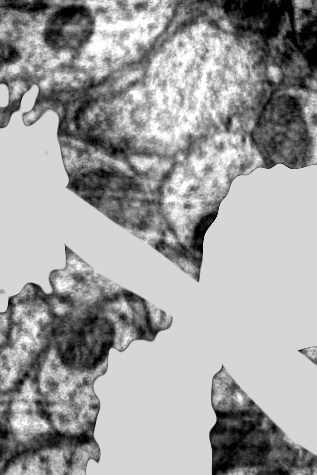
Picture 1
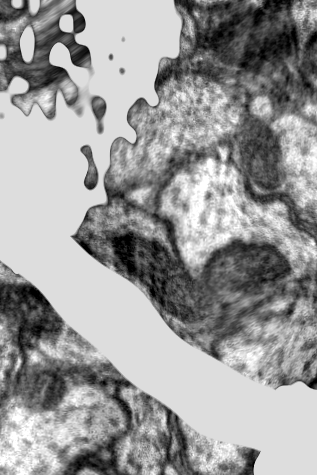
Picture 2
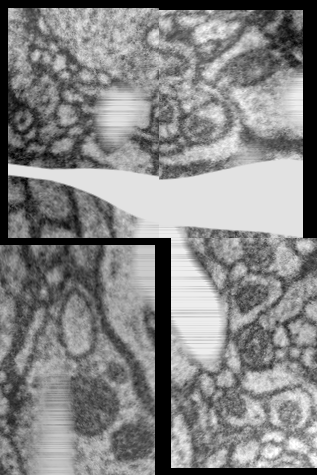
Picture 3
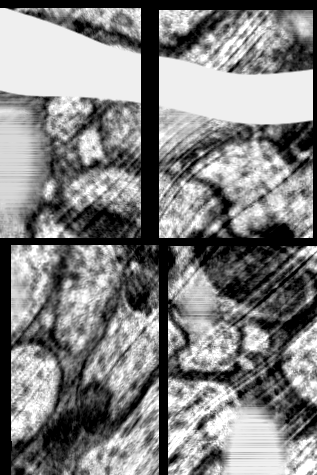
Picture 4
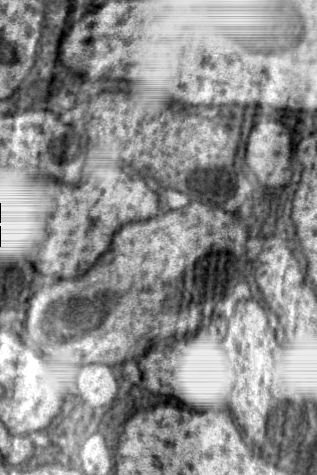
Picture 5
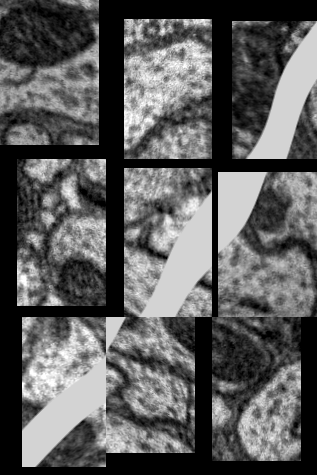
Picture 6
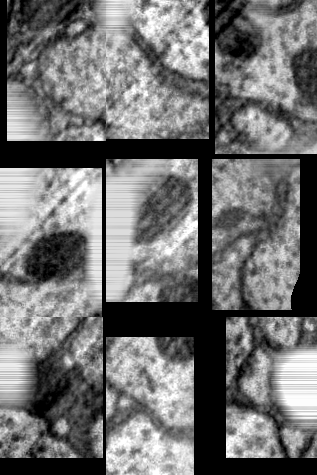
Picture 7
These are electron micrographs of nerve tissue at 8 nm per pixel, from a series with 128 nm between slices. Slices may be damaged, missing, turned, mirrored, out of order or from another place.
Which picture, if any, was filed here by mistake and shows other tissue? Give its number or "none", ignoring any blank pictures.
3

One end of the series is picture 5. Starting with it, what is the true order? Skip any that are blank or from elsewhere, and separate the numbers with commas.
5, 6, 4, 2, 7, 1

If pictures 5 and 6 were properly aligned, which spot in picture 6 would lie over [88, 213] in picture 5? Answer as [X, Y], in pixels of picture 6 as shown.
[247, 282]

